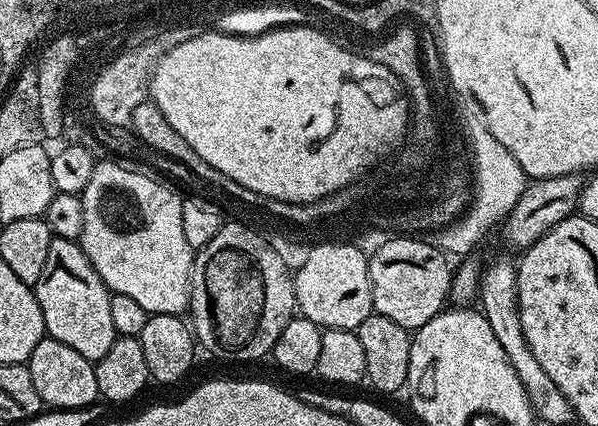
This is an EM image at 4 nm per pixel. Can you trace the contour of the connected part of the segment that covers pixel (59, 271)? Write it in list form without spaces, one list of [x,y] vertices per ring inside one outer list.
[[[53,237],[50,241],[50,253],[46,257],[46,266],[42,269],[42,277],[38,277],[35,288],[36,300],[42,309],[42,321],[47,338],[62,341],[62,345],[70,345],[82,357],[93,361],[106,357],[110,345],[118,337],[114,329],[114,320],[110,318],[110,292],[102,277],[90,265],[90,257],[74,239],[58,239]]]

